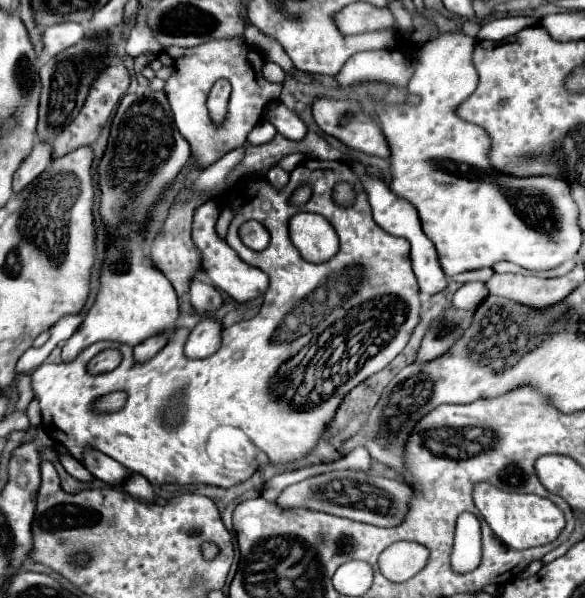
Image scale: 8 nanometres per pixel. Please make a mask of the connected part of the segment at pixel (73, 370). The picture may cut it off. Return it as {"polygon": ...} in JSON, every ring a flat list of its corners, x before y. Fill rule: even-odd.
{"polygon":[[307,159,297,169,293,169,289,183,283,189,275,189,265,177,245,177,237,181,231,189,227,189,225,197,221,199,225,207,233,209,233,219,227,233,227,243,235,249,235,253,249,265,259,267,269,275,269,289,265,293,265,301,261,311,249,319,239,321,227,329,223,329,223,343,217,353,213,353,207,359,187,359,183,355,183,343,187,337,185,329,177,329,173,339,147,363,135,363,133,361,133,349,123,343,107,345,107,341,93,343,85,347,73,361,69,363,43,363,31,373,31,387,35,391,35,397,41,403,41,426,44,431,59,445,63,445,69,455,73,455,77,461,83,459,85,447,91,447,95,451,101,451,115,461,133,469,139,475,147,475,147,479,153,485,163,483,177,483,177,485,189,485,189,483,205,483,205,485,217,485,217,487,233,487,245,479,249,479,257,467,269,457,261,451,257,455,257,463,247,467,245,471,229,471,217,463,213,463,207,457,205,445,209,439,209,433,219,425,233,425,247,435,275,435,275,463,289,463,303,455,307,455,317,441,323,437,327,423,333,419,337,405,343,401,343,397,361,381,371,377,373,373,381,371,385,365,389,365,407,345,413,329,419,323,419,285,415,281,415,273,411,269,411,257,409,257,409,241,401,237,393,237,385,233,371,215,371,207,367,201,367,193,363,189,361,179,353,173,353,167,343,161,319,161,319,159],[309,181,313,183,313,197,305,205,289,205,289,195,293,189,301,183],[337,181,351,181,357,189,355,205,341,209,339,205,333,205,331,191],[299,211,315,211,323,215,329,223,333,223,341,249,339,253,321,263,313,265,307,263,295,245,289,239,289,219],[249,221,259,221,271,235,271,243,263,251,249,251,239,235,237,229],[353,311,363,311,365,315,351,317],[105,349,117,349,121,351,121,363,117,369,101,375,89,375,87,363],[181,387,183,393,183,413,185,419,177,427,165,427,161,413,165,409,165,399,171,397,173,391],[113,391,125,391,127,403,117,413,95,413,93,403,97,397,109,395]]}

